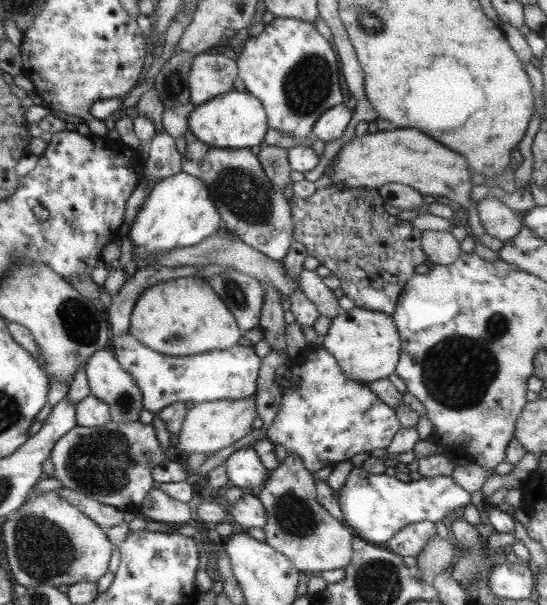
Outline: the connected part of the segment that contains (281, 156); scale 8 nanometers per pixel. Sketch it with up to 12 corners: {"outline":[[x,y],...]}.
{"outline":[[260,144],[257,159],[272,188],[283,191],[292,171],[287,150]]}

